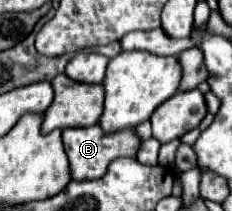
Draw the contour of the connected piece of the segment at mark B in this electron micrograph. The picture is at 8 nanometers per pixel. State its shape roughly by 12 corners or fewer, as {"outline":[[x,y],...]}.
{"outline":[[98,125],[64,129],[72,179],[106,175],[118,157],[136,157],[136,131],[104,135]]}

